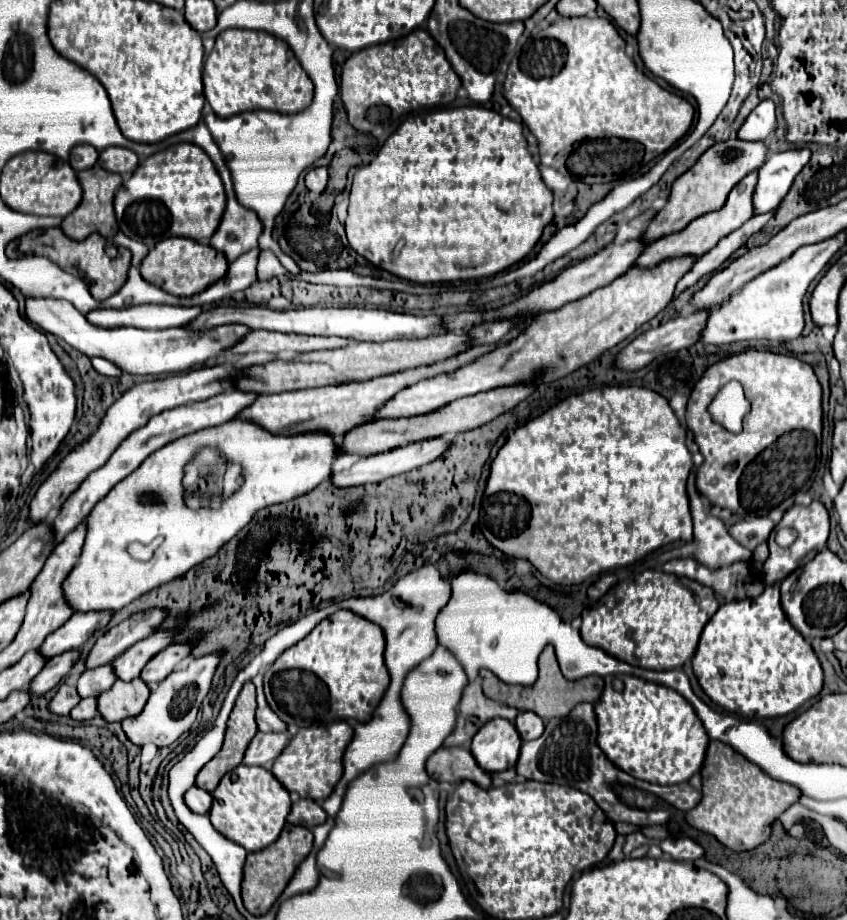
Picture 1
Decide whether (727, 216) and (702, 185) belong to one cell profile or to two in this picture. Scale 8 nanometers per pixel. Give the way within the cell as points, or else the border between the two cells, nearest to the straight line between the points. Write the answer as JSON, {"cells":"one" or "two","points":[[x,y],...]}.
{"cells":"two","points":[[648,243],[654,242],[667,234],[683,230],[689,222],[695,221],[703,214],[719,210],[727,201],[729,192],[749,172],[758,170]]}

